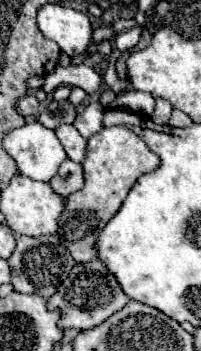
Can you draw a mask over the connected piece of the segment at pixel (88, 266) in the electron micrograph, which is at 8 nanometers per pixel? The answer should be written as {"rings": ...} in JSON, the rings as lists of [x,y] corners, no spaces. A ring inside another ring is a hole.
{"rings":[[[92,259],[88,263],[78,263],[72,267],[70,277],[48,299],[48,307],[64,311],[60,317],[62,329],[78,327],[78,329],[86,331],[86,329],[92,329],[92,327],[104,323],[110,315],[120,311],[128,301],[130,301],[130,297],[120,289],[120,283],[116,281],[116,277],[112,277],[112,273],[108,273],[106,265],[100,259]]]}

